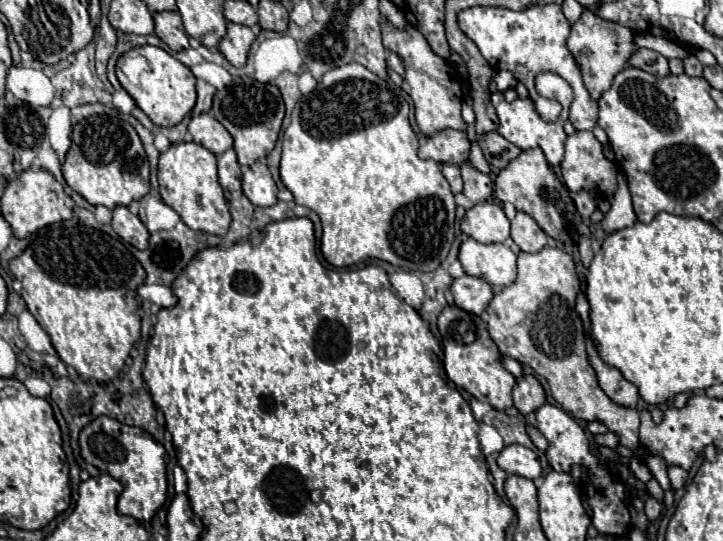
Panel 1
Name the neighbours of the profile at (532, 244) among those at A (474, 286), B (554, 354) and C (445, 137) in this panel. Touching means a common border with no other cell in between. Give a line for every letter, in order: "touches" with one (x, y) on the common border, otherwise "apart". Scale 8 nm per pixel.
A: apart
B: touches (536, 251)
C: apart

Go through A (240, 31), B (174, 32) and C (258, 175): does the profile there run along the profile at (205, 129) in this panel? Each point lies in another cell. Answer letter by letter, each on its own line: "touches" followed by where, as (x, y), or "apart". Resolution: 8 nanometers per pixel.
A: apart
B: apart
C: apart

